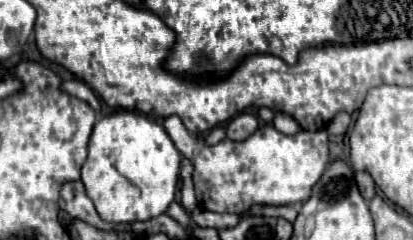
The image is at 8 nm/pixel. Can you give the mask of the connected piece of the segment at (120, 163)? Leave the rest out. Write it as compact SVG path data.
M115 112L111 116L103 116L95 122L93 134L89 138L89 154L81 168L81 182L85 184L87 196L95 204L97 214L105 222L145 222L167 212L169 204L175 200L173 186L177 188L179 180L181 154L173 146L165 128L139 112Z

